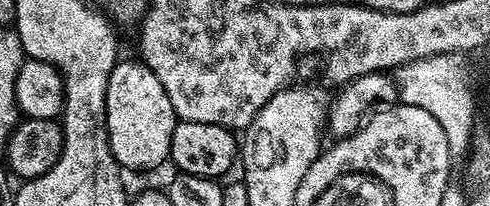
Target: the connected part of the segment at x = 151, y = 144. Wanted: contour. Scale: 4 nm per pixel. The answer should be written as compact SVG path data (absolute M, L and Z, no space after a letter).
M116 62L107 89L107 131L113 156L127 170L155 170L171 157L171 141L176 124L173 104L161 80L153 76L146 62Z

